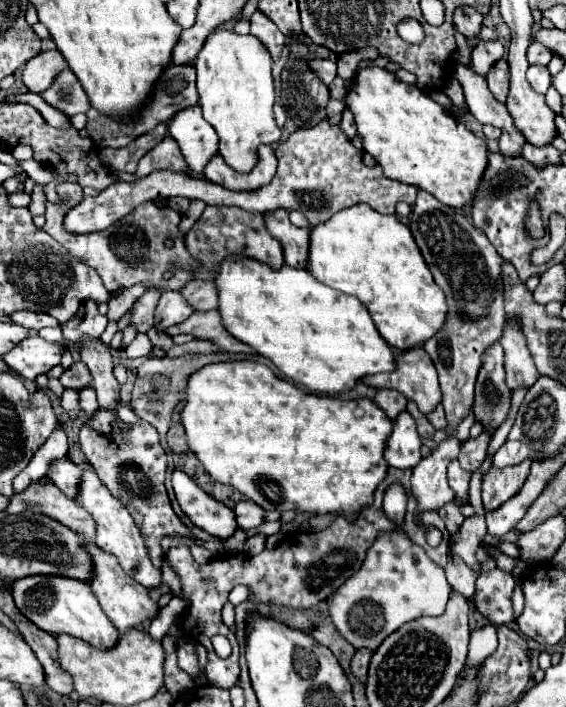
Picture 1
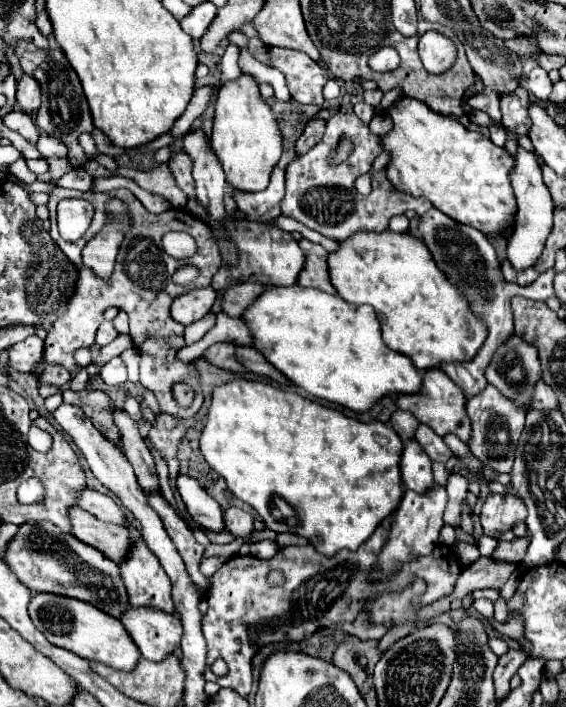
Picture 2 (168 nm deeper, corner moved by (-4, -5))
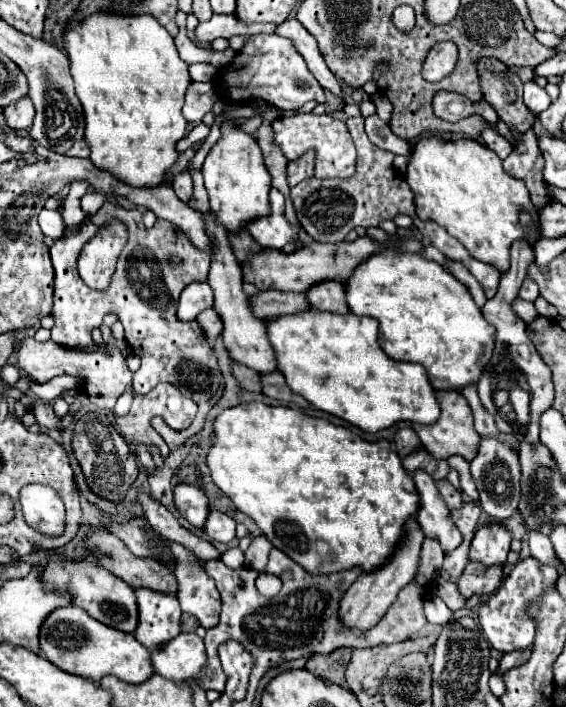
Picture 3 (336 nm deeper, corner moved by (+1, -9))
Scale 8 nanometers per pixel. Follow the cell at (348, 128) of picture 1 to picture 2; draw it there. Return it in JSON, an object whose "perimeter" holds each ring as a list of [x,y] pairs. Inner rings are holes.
{"perimeter":[[[360,101],[360,103],[354,105],[354,113],[356,113],[364,123],[370,123],[370,119],[372,119],[372,115],[374,115],[374,107],[368,105],[368,103],[364,103],[364,101]]]}

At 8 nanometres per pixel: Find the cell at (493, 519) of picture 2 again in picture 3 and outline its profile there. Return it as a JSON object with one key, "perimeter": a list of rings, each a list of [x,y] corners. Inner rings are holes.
{"perimeter":[[[483,523],[477,527],[471,541],[471,561],[481,561],[485,565],[503,565],[509,553],[511,531],[503,523]]]}

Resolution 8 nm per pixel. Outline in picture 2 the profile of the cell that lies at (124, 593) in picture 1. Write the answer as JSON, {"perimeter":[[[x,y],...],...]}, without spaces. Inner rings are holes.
{"perimeter":[[[130,605],[120,621],[148,661],[164,661],[180,647],[182,623],[174,615]]]}

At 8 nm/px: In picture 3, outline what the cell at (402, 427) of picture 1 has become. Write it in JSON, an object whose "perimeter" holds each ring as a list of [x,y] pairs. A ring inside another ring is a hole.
{"perimeter":[[[417,469],[413,473],[413,481],[419,493],[419,511],[417,511],[417,521],[427,537],[437,537],[441,541],[441,547],[445,553],[457,549],[463,543],[463,537],[459,529],[455,527],[451,519],[451,511],[447,509],[445,501],[441,501],[441,495],[437,493],[435,481],[423,471]]]}

